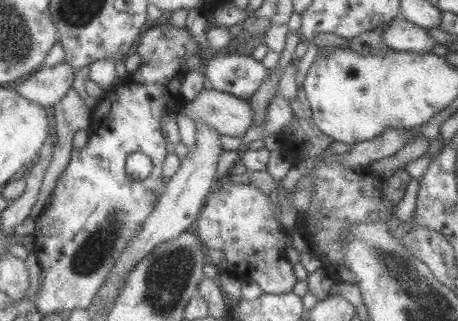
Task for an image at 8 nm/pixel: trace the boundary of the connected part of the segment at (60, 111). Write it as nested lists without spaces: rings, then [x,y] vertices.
[[[74,88],[63,96],[54,106],[56,119],[57,144],[54,145],[54,153],[49,167],[44,174],[44,180],[40,187],[38,200],[32,207],[30,219],[38,218],[50,204],[50,197],[62,171],[67,167],[68,161],[73,155],[73,135],[79,129],[89,130],[92,120],[92,112],[83,102]]]

